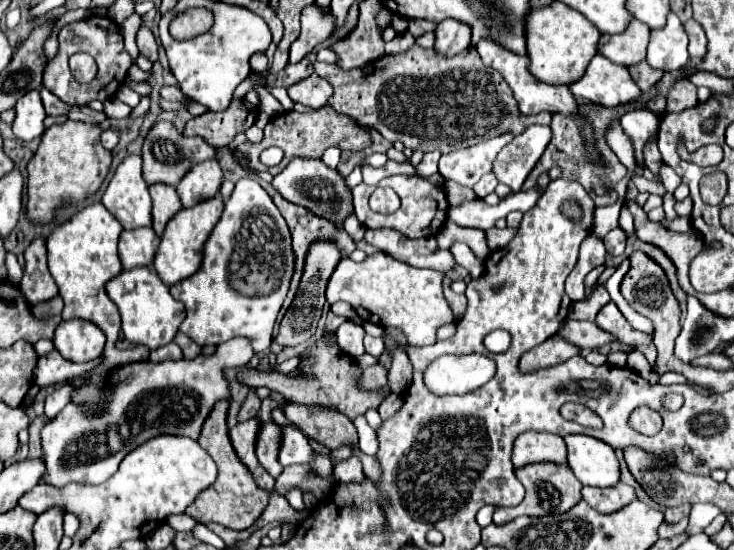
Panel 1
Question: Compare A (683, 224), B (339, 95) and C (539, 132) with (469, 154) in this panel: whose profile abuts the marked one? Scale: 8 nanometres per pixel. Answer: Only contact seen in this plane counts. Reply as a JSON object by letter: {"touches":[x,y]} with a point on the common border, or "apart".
{"A":"apart","B":{"touches":[470,145]},"C":{"touches":[499,151]}}

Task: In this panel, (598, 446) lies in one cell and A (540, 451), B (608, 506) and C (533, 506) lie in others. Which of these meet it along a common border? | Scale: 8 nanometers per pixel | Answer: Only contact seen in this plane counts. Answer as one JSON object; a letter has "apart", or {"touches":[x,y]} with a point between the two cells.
{"A":{"touches":[566,450]},"B":{"touches":[600,486]},"C":{"touches":[574,474]}}

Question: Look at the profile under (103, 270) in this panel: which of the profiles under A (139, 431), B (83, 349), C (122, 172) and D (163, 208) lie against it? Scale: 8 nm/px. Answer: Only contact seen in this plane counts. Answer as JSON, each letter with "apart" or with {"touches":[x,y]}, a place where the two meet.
{"A":{"touches":[133,362]},"B":{"touches":[93,324]},"C":{"touches":[111,214]},"D":"apart"}

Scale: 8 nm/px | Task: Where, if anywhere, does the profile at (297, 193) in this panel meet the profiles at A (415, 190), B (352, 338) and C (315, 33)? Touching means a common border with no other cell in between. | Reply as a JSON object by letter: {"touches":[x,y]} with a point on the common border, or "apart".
{"A":{"touches":[352,200]},"B":"apart","C":"apart"}

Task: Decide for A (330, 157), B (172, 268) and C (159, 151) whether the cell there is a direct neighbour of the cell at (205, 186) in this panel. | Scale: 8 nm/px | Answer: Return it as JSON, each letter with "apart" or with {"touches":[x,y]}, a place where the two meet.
{"A":"apart","B":{"touches":[201,200]},"C":{"touches":[192,166]}}

